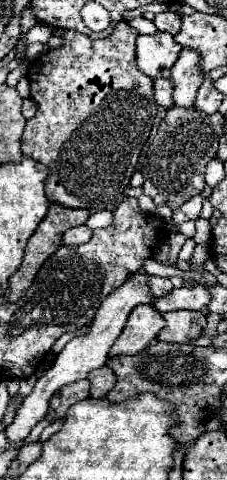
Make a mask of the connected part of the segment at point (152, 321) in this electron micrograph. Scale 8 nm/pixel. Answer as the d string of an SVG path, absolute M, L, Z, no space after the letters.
M138 305L118 337L118 341L112 345L108 357L120 357L120 355L136 355L144 351L152 341L156 341L160 329L166 325L162 315L152 305Z

